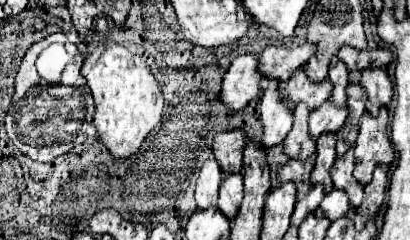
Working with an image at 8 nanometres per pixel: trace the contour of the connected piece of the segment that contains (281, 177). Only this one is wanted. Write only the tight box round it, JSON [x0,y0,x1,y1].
[278,156,314,200]

